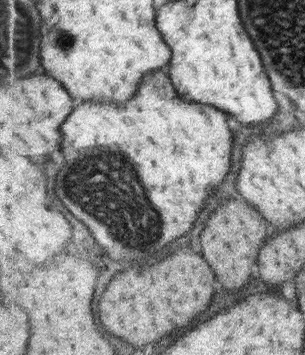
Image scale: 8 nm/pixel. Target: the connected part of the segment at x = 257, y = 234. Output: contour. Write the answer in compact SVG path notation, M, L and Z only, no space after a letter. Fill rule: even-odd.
M248 200L228 201L212 215L212 219L208 221L208 229L202 235L204 251L226 289L240 293L252 281L254 265L258 263L260 251L268 239L268 227L270 223L262 217L262 212L254 209Z

